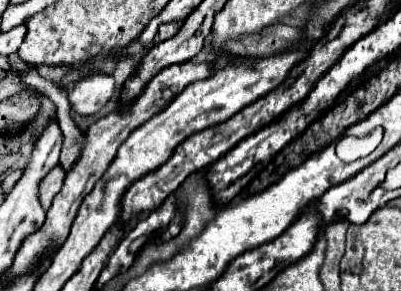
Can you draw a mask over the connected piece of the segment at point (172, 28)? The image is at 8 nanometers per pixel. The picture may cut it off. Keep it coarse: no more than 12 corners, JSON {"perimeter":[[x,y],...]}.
{"perimeter":[[182,21],[162,23],[158,35],[162,41],[174,37]]}

